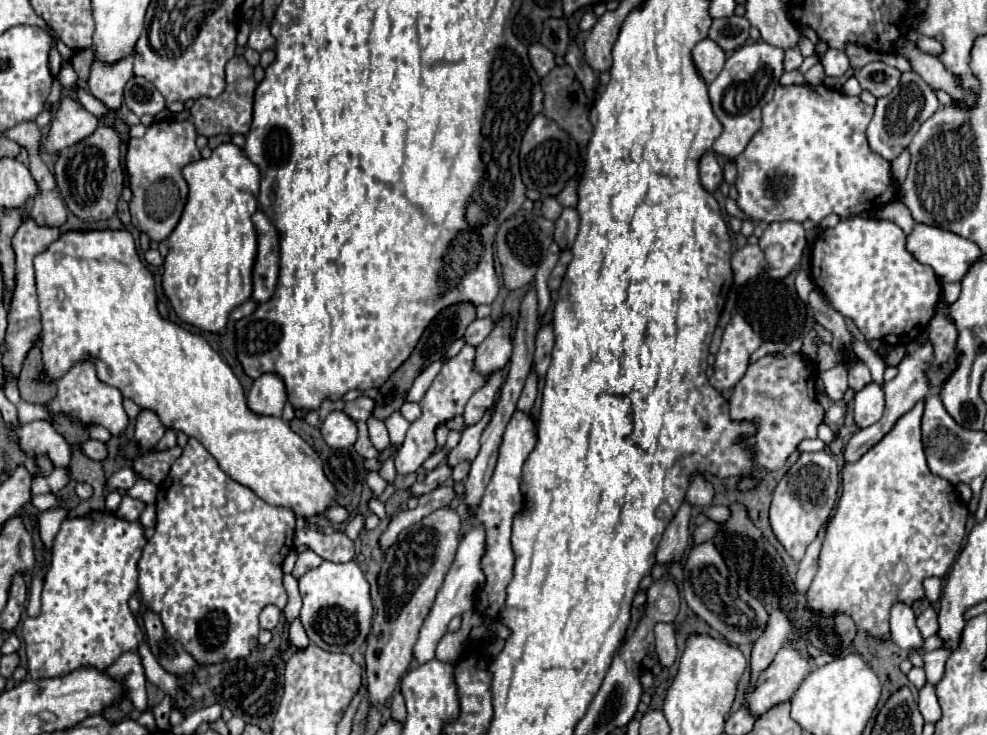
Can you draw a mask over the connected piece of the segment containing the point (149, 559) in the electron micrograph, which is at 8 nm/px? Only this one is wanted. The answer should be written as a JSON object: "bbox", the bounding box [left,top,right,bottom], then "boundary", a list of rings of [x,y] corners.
{"bbox":[139,439,295,665],"boundary":[[[189,439],[189,443],[183,449],[183,455],[177,459],[177,463],[173,463],[169,475],[159,485],[155,535],[143,547],[143,555],[141,555],[141,561],[139,561],[139,591],[141,591],[141,597],[147,603],[147,607],[153,609],[161,617],[165,631],[173,639],[181,641],[185,651],[189,651],[199,665],[213,665],[213,663],[221,663],[225,659],[247,657],[258,647],[257,638],[260,631],[259,615],[261,609],[269,603],[275,603],[279,609],[285,609],[285,605],[287,605],[287,593],[285,593],[285,587],[283,587],[281,565],[283,565],[285,555],[293,549],[293,535],[295,535],[295,515],[293,515],[293,511],[283,509],[283,507],[273,507],[273,505],[265,503],[263,499],[259,499],[249,487],[233,481],[227,473],[223,473],[223,469],[217,465],[213,455],[197,439]]]}

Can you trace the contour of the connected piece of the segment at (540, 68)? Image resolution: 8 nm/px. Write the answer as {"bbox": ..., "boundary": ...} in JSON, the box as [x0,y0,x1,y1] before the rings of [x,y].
{"bbox":[529,43,555,77],"boundary":[[[535,43],[529,47],[529,59],[539,77],[545,77],[555,67],[555,55],[541,43]]]}

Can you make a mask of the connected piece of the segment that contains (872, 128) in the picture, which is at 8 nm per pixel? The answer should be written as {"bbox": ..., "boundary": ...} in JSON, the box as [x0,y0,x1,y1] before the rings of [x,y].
{"bbox":[867,71,939,163],"boundary":[[[913,71],[903,73],[899,87],[891,95],[881,97],[875,105],[875,115],[867,127],[867,141],[871,151],[881,155],[885,161],[893,163],[903,153],[903,149],[911,143],[913,135],[917,133],[917,127],[925,119],[929,119],[937,109],[939,109],[939,101],[931,91],[931,87],[917,73]]]}

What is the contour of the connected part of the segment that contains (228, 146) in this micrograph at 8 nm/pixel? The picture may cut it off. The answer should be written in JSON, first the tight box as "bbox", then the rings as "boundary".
{"bbox":[163,143,261,333],"boundary":[[[221,143],[213,149],[209,159],[199,159],[183,167],[183,177],[189,185],[187,203],[181,219],[169,235],[169,255],[165,257],[163,289],[173,305],[175,313],[185,321],[203,331],[219,333],[225,329],[227,315],[233,307],[245,303],[251,295],[251,269],[257,253],[257,239],[251,215],[257,211],[255,193],[259,193],[261,173],[255,163],[235,143]]]}

